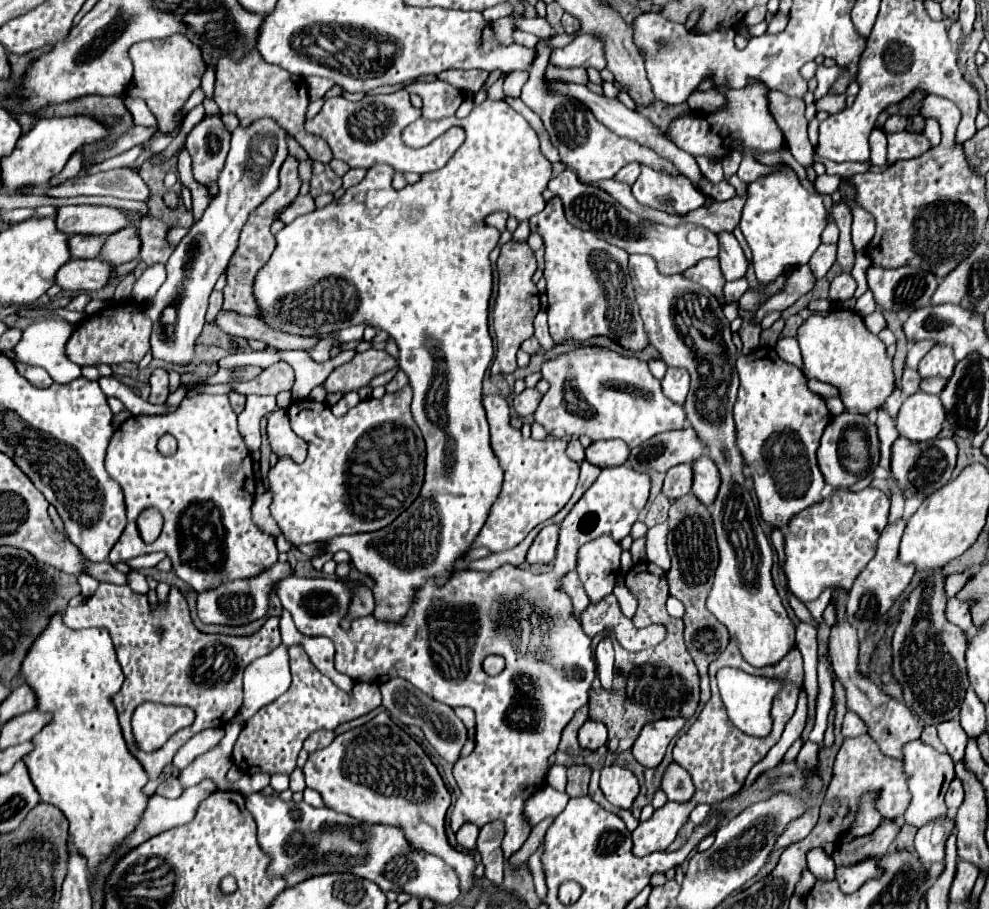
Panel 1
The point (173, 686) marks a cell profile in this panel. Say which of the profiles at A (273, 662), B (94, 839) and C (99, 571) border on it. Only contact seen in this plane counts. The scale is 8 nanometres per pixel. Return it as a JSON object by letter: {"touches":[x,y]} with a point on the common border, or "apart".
{"A":{"touches":[243,673]},"B":{"touches":[117,692]},"C":{"touches":[113,583]}}

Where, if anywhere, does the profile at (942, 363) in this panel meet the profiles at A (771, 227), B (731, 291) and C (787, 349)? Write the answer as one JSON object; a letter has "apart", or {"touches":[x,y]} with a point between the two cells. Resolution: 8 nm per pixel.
{"A":"apart","B":"apart","C":"apart"}

